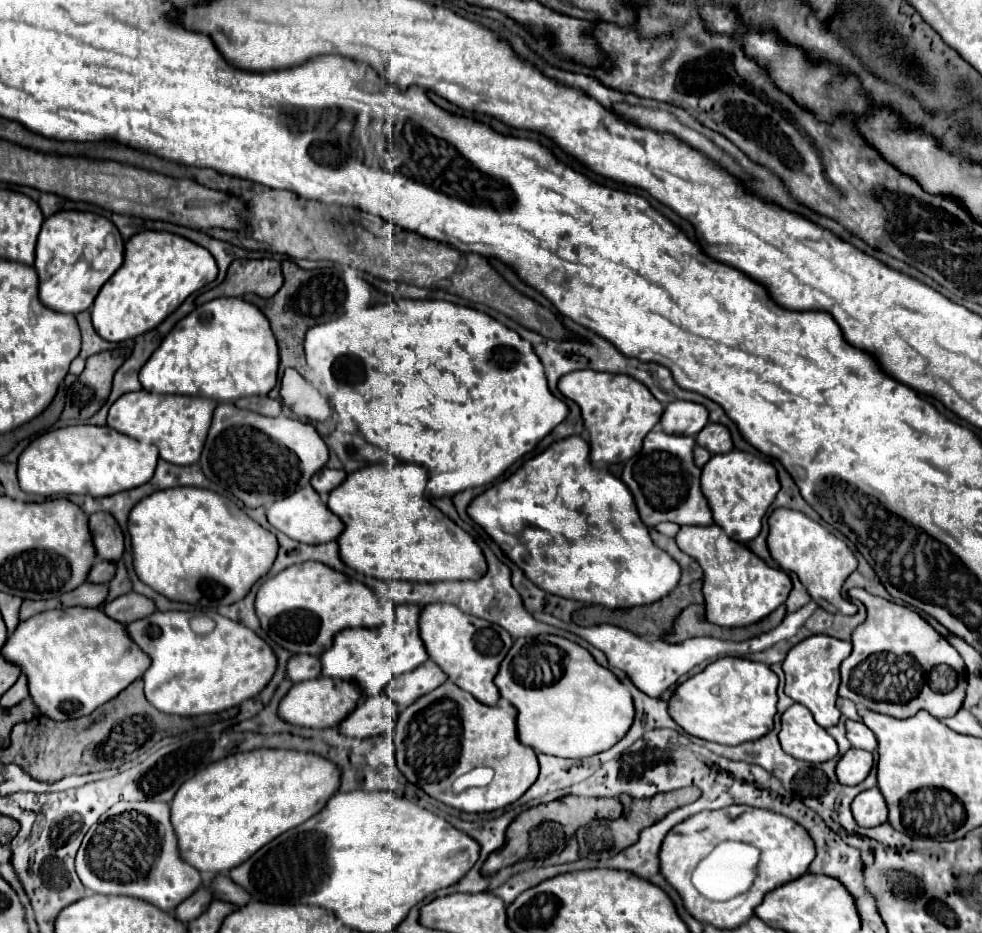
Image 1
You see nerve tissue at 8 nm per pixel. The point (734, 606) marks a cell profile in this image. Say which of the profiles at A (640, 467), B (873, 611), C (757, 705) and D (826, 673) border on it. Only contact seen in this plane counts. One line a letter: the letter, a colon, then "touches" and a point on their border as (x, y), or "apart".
A: touches (696, 525)
B: apart
C: apart
D: apart

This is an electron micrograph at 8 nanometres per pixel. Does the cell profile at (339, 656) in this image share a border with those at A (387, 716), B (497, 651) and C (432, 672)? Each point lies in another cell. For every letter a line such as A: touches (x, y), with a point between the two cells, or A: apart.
A: touches (373, 695)
B: touches (420, 636)
C: touches (404, 673)

